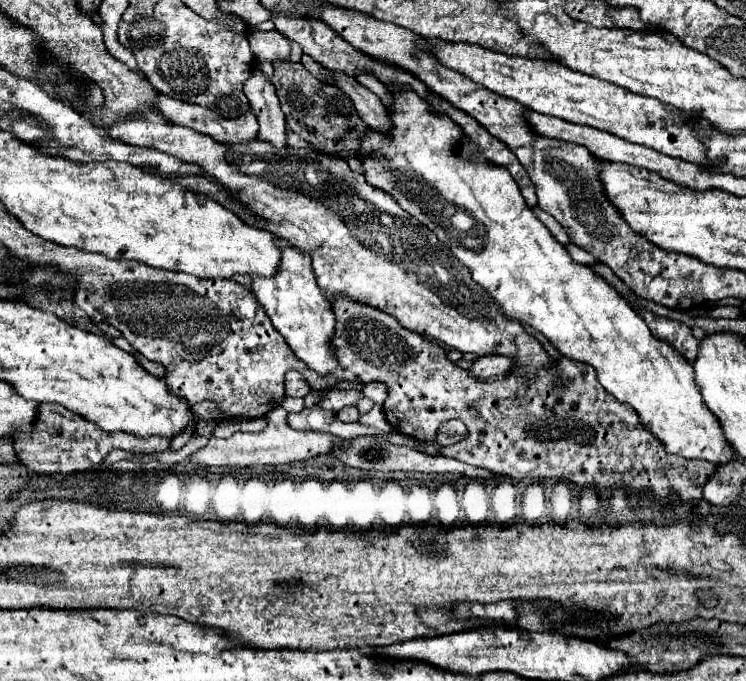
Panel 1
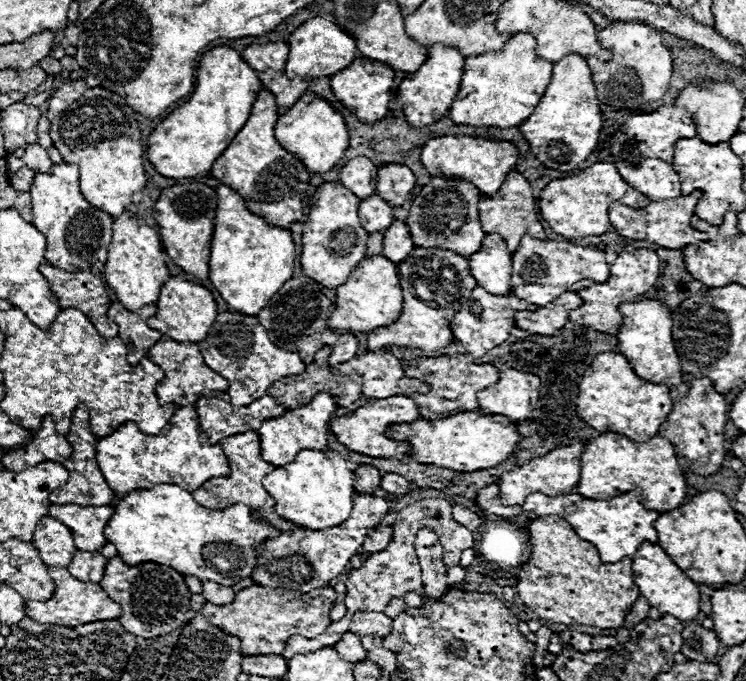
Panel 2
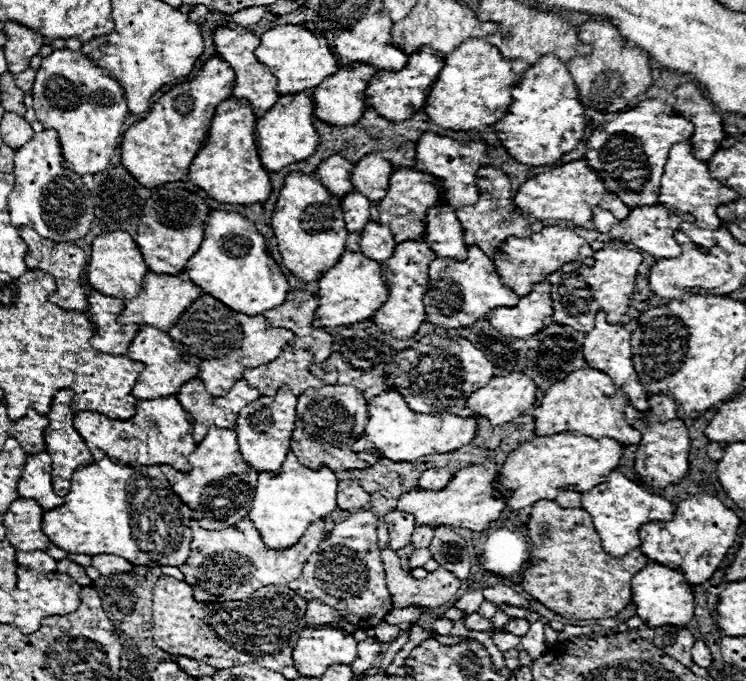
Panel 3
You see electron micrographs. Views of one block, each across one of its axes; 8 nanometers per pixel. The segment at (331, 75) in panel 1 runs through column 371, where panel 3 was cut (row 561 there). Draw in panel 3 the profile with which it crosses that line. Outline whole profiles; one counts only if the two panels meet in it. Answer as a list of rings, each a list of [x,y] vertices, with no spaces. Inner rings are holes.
[[[114,554],[92,556],[92,566],[100,574],[118,574],[118,572],[128,572],[130,570],[130,562],[120,558],[120,556],[114,556]]]

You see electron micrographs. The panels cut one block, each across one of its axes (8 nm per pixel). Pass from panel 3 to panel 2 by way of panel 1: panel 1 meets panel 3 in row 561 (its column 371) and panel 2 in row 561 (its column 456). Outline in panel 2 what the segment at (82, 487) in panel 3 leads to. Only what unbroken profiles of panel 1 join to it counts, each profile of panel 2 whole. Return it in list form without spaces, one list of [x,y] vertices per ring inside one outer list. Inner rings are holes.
[[[160,484],[152,490],[130,492],[126,498],[114,504],[116,514],[106,524],[104,536],[118,550],[118,556],[124,558],[126,564],[142,564],[144,560],[152,560],[156,564],[166,564],[176,568],[176,572],[184,576],[196,576],[200,580],[216,580],[224,586],[234,586],[242,578],[248,578],[258,564],[258,548],[268,538],[280,536],[272,524],[264,524],[252,520],[252,512],[244,504],[234,504],[226,510],[208,510],[200,506],[190,492],[174,484]]]

